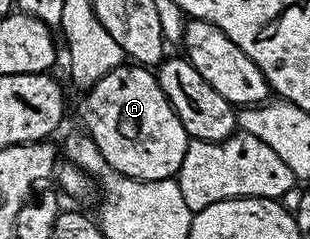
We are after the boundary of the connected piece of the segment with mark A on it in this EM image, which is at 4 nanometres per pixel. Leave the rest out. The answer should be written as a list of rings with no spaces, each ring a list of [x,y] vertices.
[[[123,65],[112,69],[104,77],[100,77],[93,87],[85,92],[86,100],[82,103],[82,111],[86,114],[88,134],[96,141],[104,161],[112,169],[116,169],[129,179],[168,179],[177,176],[180,165],[184,161],[188,136],[184,125],[180,125],[180,117],[172,109],[168,97],[158,84],[158,76],[153,70],[142,65]]]

